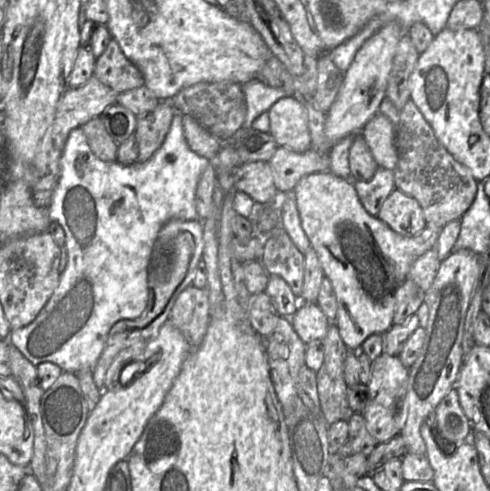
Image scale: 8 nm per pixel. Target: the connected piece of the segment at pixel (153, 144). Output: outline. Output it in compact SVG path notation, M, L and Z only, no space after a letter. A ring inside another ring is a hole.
M162 100L151 112L137 116L135 136L139 147L138 162L148 161L160 148L169 131L175 110L168 101Z

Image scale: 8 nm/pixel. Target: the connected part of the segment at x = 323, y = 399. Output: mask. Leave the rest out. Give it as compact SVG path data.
M331 323L323 338L324 361L316 372L317 391L322 416L331 425L339 420L349 420L352 413L347 399L344 379L344 361L349 349L344 344L338 327Z

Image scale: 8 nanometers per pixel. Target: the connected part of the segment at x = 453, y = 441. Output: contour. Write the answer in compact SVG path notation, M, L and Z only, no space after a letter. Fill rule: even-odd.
M455 387L440 401L427 422L435 433L435 440L444 455L453 454L453 450L455 452L460 443L470 440L473 428L461 407Z

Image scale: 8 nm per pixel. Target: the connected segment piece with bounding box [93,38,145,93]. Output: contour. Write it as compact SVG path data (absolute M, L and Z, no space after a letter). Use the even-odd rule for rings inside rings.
M114 38L96 58L93 75L117 93L141 87L145 83L139 69L124 55Z

